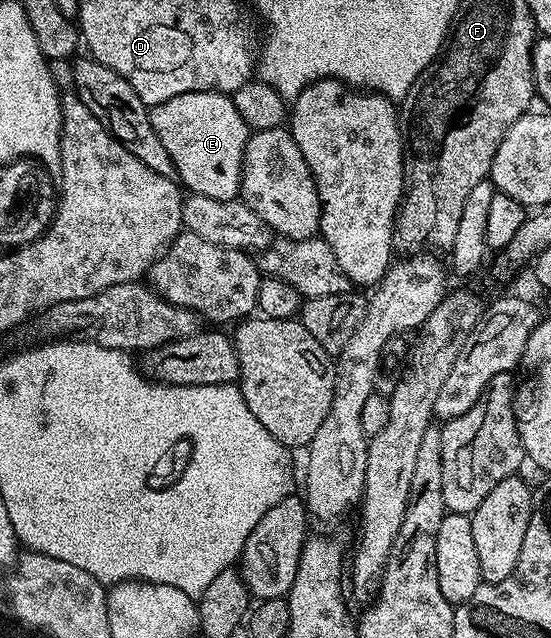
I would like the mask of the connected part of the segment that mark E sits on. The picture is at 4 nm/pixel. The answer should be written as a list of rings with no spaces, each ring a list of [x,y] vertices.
[[[229,94],[174,95],[174,99],[166,99],[166,103],[151,106],[150,112],[154,131],[174,163],[179,184],[188,193],[210,195],[210,199],[223,201],[239,198],[250,130],[242,115],[238,115],[238,107],[234,107]]]

